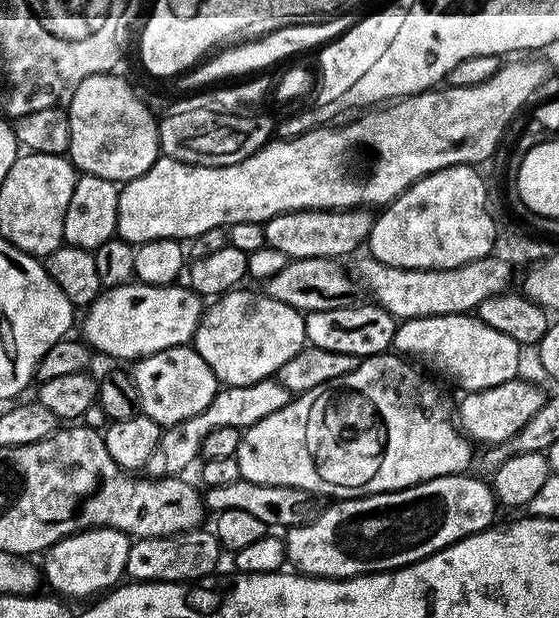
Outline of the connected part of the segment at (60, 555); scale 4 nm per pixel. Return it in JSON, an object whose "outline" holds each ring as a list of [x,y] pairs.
{"outline":[[[102,523],[95,528],[83,529],[80,533],[73,533],[71,537],[65,537],[56,543],[52,543],[52,547],[46,550],[41,558],[42,563],[40,562],[41,576],[46,585],[47,583],[50,584],[51,589],[49,590],[59,598],[67,599],[66,597],[71,597],[74,601],[83,600],[82,602],[109,593],[128,573],[132,537],[131,534],[128,535],[126,532],[125,528]]]}

